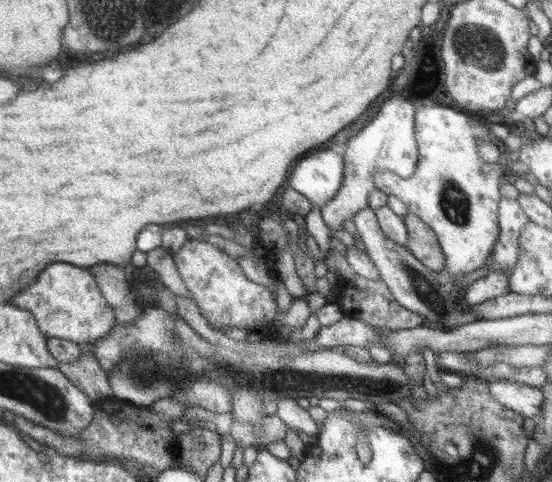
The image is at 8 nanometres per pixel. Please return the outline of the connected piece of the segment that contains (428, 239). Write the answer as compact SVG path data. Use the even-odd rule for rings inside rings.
M410 212L403 217L403 221L409 235L406 247L411 249L411 253L431 271L445 271L447 257L433 228L429 227L420 216Z

